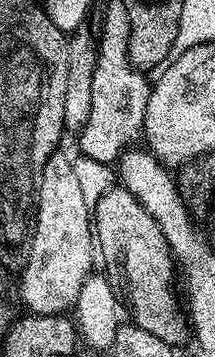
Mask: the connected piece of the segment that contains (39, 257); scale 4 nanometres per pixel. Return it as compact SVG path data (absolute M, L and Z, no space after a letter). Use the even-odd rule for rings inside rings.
M56 152L46 162L39 179L35 233L27 264L19 278L22 305L38 316L60 315L72 309L81 283L92 273L93 258L95 242L90 205L81 194L72 159Z

